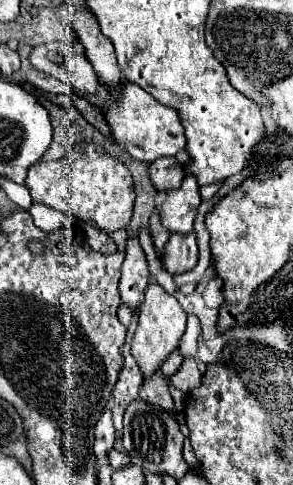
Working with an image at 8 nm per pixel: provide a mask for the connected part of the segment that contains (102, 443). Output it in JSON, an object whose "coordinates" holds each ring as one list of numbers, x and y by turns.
{"coordinates":[[111,405,105,407,99,423,95,425,95,455,101,461,101,465,107,465,107,451,115,443,115,427,113,427,113,415]]}

